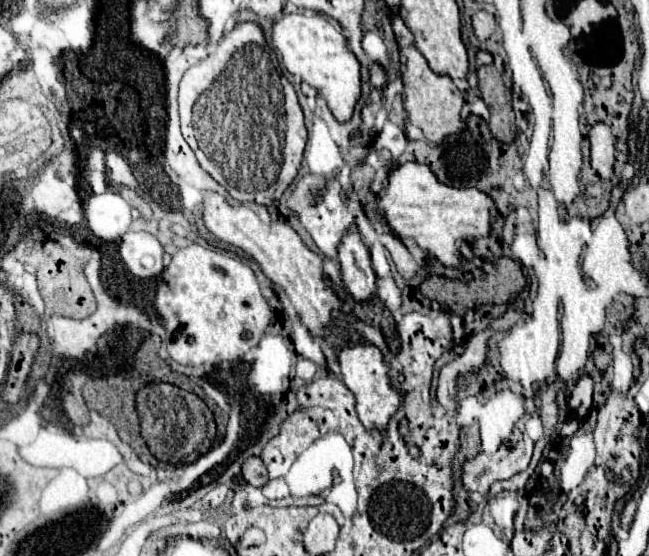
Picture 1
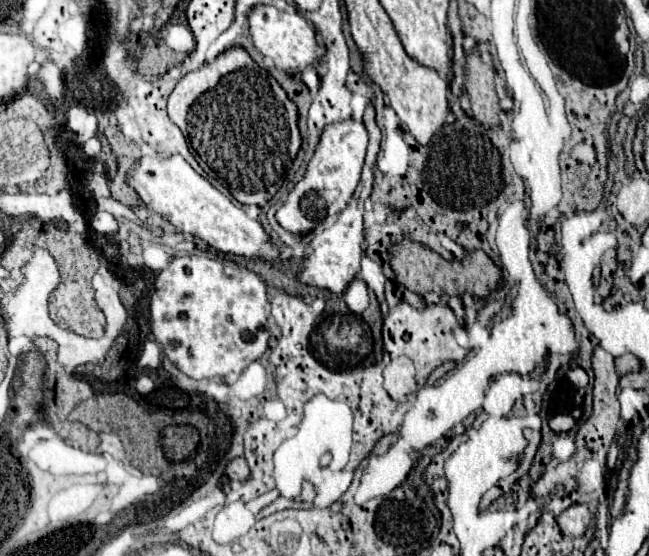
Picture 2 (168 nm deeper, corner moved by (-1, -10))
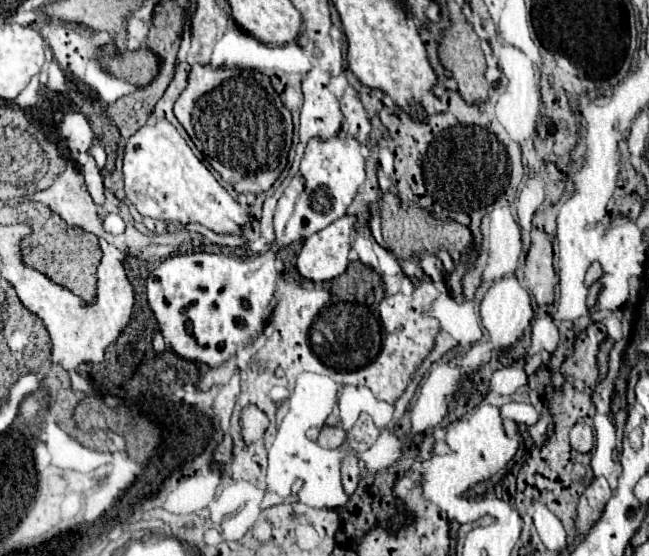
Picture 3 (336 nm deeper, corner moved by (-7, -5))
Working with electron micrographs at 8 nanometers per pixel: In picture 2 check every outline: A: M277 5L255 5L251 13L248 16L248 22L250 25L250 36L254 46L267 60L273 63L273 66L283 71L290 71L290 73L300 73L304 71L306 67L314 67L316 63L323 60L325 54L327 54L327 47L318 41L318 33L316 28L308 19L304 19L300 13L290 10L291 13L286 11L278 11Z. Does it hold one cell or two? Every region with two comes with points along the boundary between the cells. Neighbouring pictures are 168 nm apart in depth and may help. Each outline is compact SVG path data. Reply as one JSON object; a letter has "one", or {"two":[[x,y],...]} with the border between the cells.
{"A":"one"}

